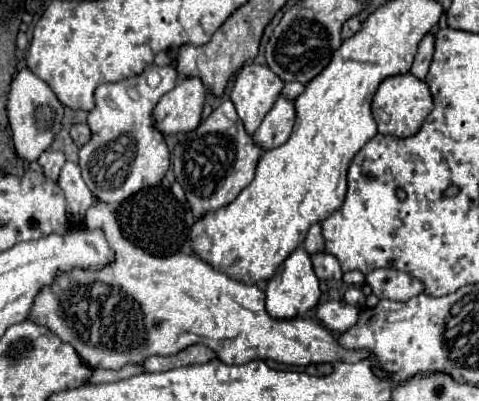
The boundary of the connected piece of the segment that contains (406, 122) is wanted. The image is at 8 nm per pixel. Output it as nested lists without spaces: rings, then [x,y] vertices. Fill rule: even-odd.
[[[411,74],[385,78],[373,98],[373,116],[379,126],[379,134],[383,134],[383,136],[395,136],[395,138],[415,136],[421,130],[421,124],[429,116],[431,108],[433,108],[433,98],[431,98],[427,84],[421,80],[415,80],[415,76],[411,76]],[[379,110],[389,114],[389,122],[383,122],[379,118]]]

